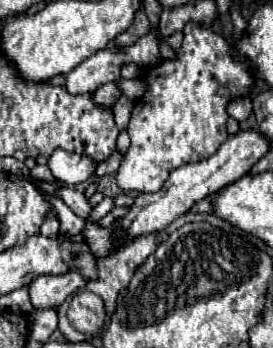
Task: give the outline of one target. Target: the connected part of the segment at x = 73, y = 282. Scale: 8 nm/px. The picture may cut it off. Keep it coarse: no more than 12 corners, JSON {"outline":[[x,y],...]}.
{"outline":[[76,271],[40,275],[28,285],[34,309],[58,307],[84,287]]}

